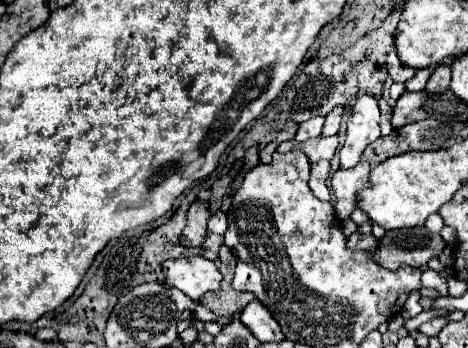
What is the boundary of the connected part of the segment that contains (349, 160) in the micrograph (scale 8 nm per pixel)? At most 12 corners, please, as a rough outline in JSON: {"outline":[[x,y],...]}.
{"outline":[[357,97],[347,119],[341,167],[355,167],[379,137],[377,97]]}

